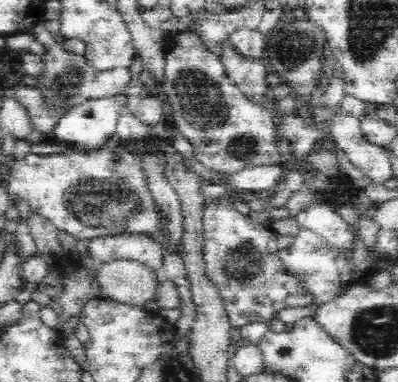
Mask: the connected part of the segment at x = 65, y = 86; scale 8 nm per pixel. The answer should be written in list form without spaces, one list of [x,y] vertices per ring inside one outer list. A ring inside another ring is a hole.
[[[45,19],[37,22],[30,32],[36,36],[36,40],[39,43],[50,51],[46,55],[44,70],[36,76],[37,82],[34,85],[44,96],[45,102],[54,104],[54,106],[60,106],[62,114],[65,115],[74,106],[83,104],[83,102],[105,99],[127,90],[131,82],[131,74],[128,68],[119,67],[104,71],[93,69],[83,56],[65,52],[63,46],[60,45],[61,40],[45,29],[44,22]]]

